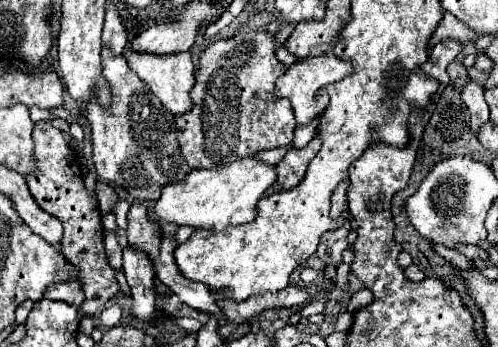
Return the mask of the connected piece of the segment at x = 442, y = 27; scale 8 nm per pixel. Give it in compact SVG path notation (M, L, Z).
M445 12L441 24L437 26L437 30L433 32L433 36L429 40L429 46L433 48L441 40L459 40L459 44L465 46L465 44L469 44L469 42L475 40L475 34L461 20L457 20L453 14Z

